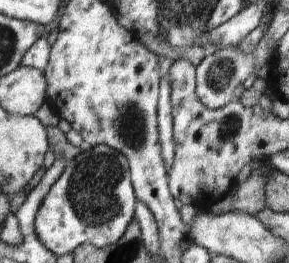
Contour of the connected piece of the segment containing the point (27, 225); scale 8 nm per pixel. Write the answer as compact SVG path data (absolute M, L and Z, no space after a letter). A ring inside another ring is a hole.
M56 155L52 167L46 170L44 177L40 179L40 183L32 189L32 192L26 197L26 201L22 203L22 207L16 211L16 219L18 219L20 231L22 231L22 237L24 237L24 239L28 239L28 241L36 239L36 213L38 213L40 205L42 205L43 200L54 186L54 183L58 181L60 175L64 173L65 167L66 161L64 161L64 157L62 157L62 155Z

